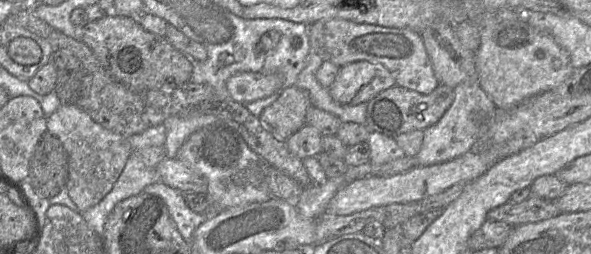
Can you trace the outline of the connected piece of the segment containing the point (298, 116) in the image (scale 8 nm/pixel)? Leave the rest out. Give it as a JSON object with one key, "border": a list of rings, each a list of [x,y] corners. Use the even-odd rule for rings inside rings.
{"border":[[[285,87],[278,98],[258,116],[264,128],[279,140],[286,141],[306,124],[306,113],[312,106],[308,93],[297,87]]]}

